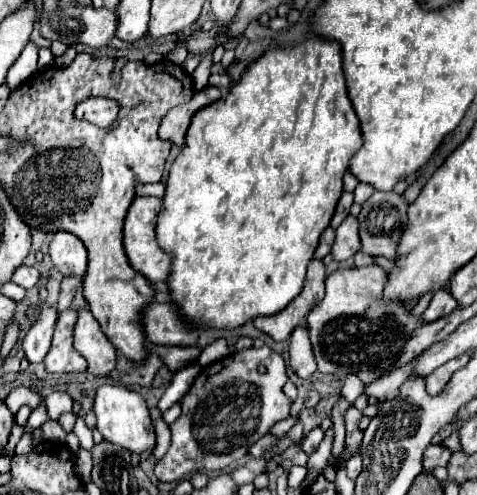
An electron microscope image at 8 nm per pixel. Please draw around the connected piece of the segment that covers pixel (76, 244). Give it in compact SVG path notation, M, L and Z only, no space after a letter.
M58 231L50 243L50 255L54 267L64 277L84 277L88 267L88 251L84 243L72 233Z

